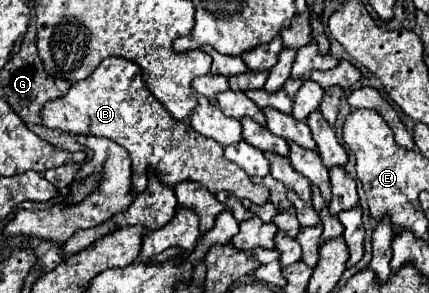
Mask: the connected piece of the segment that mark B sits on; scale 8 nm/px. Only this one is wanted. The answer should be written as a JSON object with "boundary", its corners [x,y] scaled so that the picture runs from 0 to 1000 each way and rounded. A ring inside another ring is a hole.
{"boundary":[[[287,195],[240,201],[198,276],[166,290],[152,324],[114,345],[96,372],[96,420],[170,461],[231,461],[273,481],[310,543],[310,645],[319,659],[338,652],[343,570],[352,570],[394,638],[422,618],[459,618],[492,659],[534,652],[599,700],[627,686],[627,645],[594,631],[557,563],[529,549],[506,481],[455,454],[441,420],[403,406],[385,358],[343,304],[329,229]]]}

